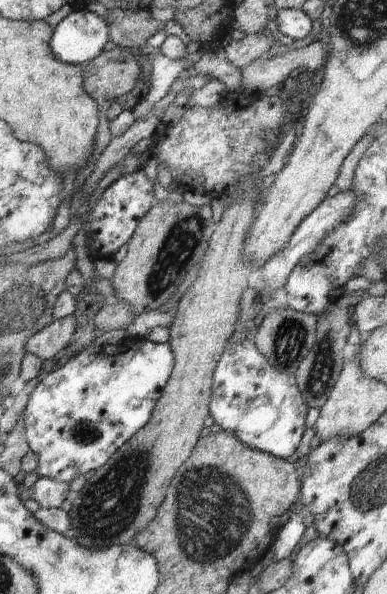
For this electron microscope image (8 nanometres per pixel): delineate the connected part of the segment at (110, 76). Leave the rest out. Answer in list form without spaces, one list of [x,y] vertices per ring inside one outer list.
[[[116,47],[82,66],[82,88],[94,101],[114,100],[132,91],[140,72],[133,52]]]

